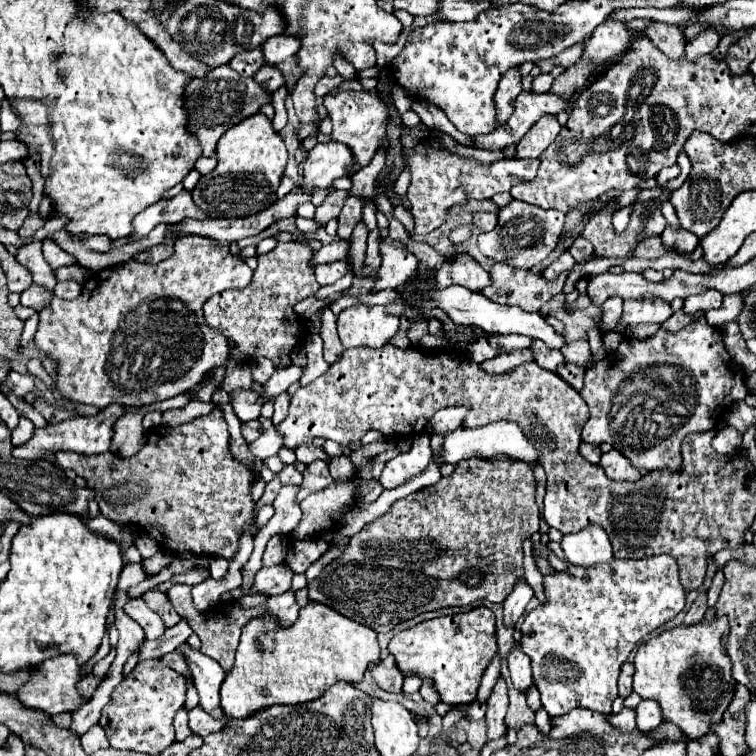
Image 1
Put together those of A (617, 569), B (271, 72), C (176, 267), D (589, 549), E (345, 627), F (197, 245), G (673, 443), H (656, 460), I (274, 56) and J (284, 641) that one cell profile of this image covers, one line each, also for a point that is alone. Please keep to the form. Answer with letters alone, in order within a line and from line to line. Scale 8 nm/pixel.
A
B
C F
D
E J
G H
I

